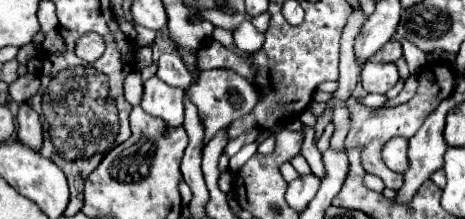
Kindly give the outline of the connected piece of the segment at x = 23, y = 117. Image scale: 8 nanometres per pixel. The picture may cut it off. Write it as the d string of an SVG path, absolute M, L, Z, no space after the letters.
M20 104L16 120L18 120L18 140L28 148L40 152L44 144L44 128L40 116L28 104Z

